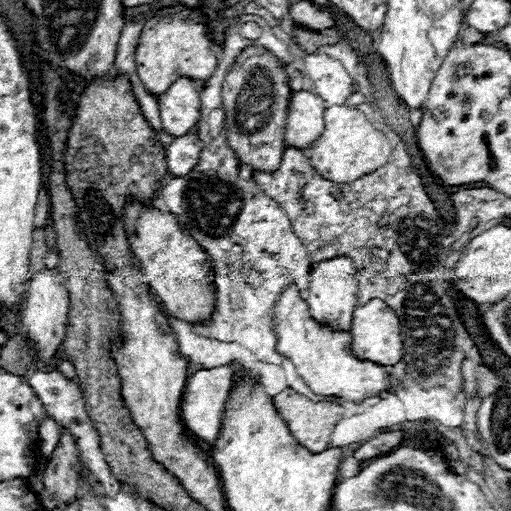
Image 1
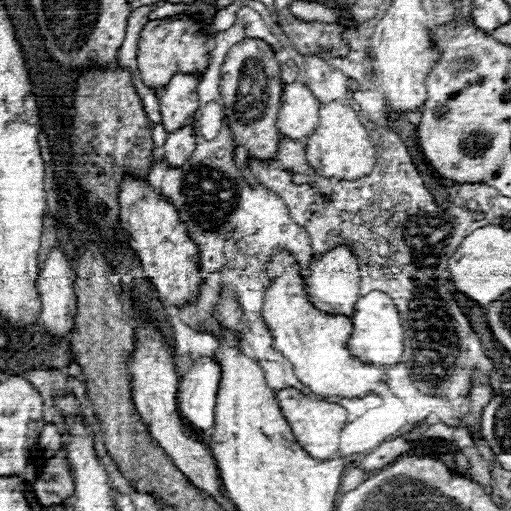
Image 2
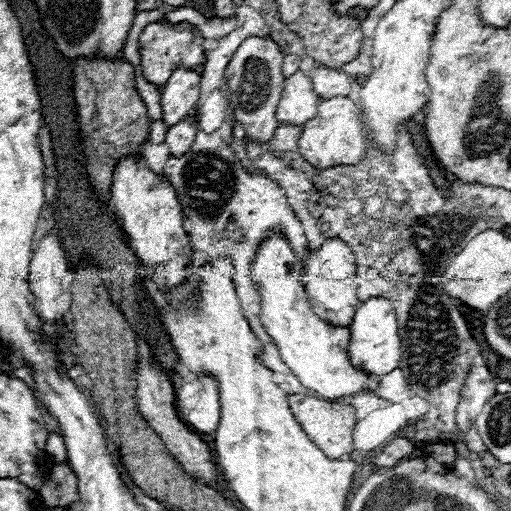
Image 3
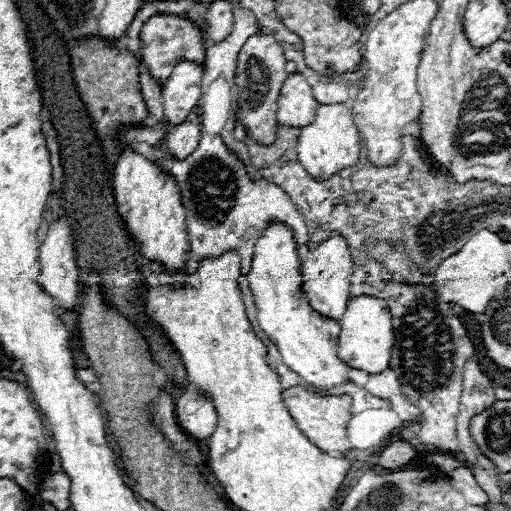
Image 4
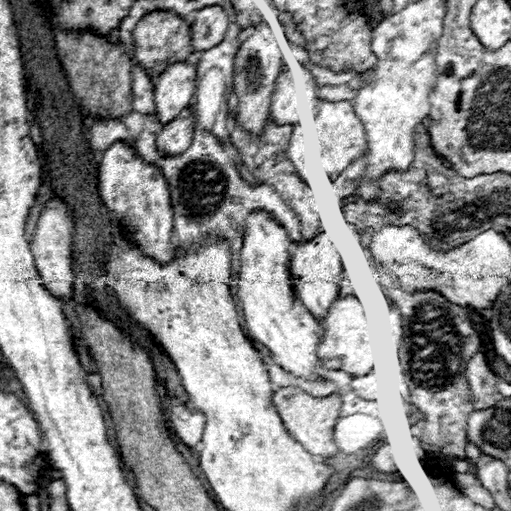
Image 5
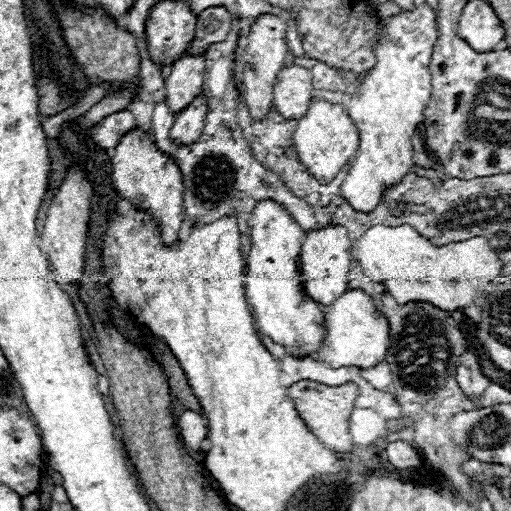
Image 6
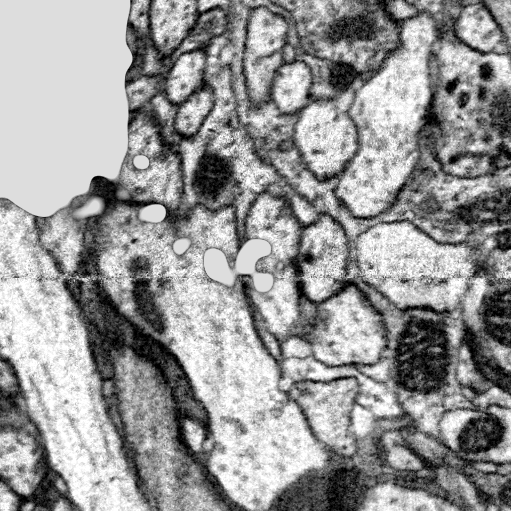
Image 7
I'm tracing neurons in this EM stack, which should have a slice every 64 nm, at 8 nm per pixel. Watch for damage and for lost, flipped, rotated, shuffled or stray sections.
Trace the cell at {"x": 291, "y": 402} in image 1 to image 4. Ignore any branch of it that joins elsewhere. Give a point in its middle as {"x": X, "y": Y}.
{"x": 324, "y": 420}

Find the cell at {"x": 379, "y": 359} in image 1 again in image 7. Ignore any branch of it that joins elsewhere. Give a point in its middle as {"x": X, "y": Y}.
{"x": 349, "y": 331}

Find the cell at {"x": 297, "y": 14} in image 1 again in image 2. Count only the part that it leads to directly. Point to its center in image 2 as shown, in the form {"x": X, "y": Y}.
{"x": 311, "y": 12}

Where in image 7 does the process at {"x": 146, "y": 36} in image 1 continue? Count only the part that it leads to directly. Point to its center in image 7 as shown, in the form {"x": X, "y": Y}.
{"x": 173, "y": 16}

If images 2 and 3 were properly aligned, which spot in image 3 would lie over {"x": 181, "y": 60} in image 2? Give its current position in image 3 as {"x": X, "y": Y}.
{"x": 183, "y": 64}

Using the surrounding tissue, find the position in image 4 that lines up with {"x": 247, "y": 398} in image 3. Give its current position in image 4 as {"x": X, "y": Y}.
{"x": 243, "y": 397}

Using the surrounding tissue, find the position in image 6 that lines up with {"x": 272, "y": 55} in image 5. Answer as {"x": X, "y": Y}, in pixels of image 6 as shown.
{"x": 275, "y": 54}

